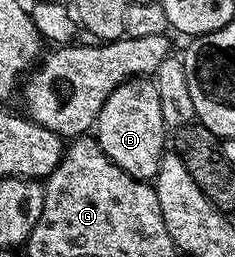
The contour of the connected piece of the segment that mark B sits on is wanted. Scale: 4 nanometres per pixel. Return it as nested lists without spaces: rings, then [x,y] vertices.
[[[149,77],[129,79],[107,97],[95,124],[95,138],[103,153],[119,169],[131,177],[146,181],[156,180],[161,168],[161,157],[167,151],[167,128],[159,105],[159,89]]]

